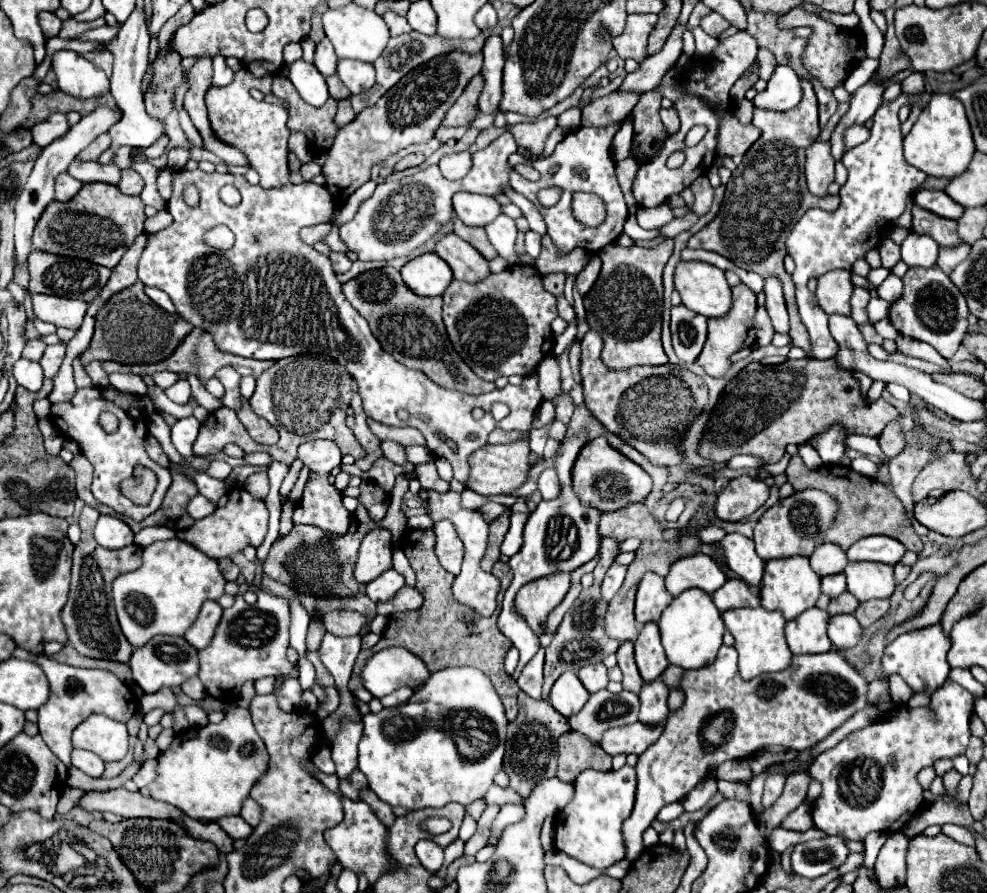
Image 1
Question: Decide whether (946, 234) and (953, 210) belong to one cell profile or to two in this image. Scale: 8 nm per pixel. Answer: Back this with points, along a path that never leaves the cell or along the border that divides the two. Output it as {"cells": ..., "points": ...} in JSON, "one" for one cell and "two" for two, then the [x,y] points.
{"cells":"two","points":[[913,203],[917,203],[922,209],[927,209],[928,211],[931,211],[932,213],[939,215],[940,217],[957,220]]}

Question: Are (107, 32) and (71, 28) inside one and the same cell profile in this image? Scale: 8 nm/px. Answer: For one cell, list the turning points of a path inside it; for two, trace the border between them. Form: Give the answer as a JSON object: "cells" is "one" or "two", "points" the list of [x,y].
{"cells":"two","points":[[75,39],[76,37],[79,37],[82,33],[85,33],[90,29],[95,29],[107,25]]}

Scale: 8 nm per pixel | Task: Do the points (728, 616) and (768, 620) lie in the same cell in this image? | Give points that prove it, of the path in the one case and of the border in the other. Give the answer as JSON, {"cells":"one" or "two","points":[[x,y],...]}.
{"cells":"one","points":[[741,625],[768,619]]}

